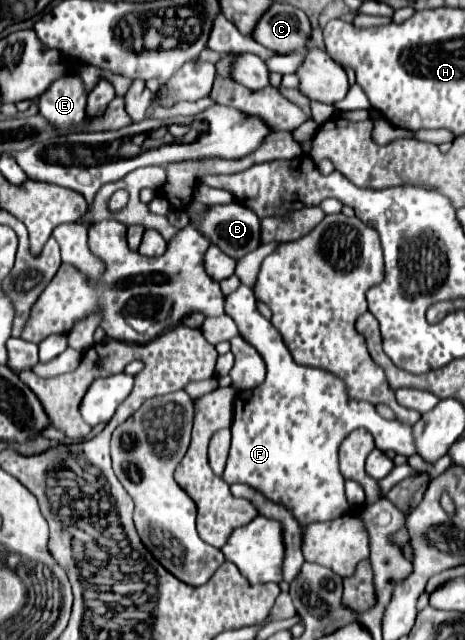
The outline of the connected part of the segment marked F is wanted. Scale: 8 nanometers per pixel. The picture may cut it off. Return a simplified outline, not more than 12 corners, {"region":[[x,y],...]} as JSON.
{"region":[[249,286],[225,312],[267,366],[233,402],[227,484],[301,526],[349,512],[337,452],[367,428],[417,454],[411,424],[297,364]]}

